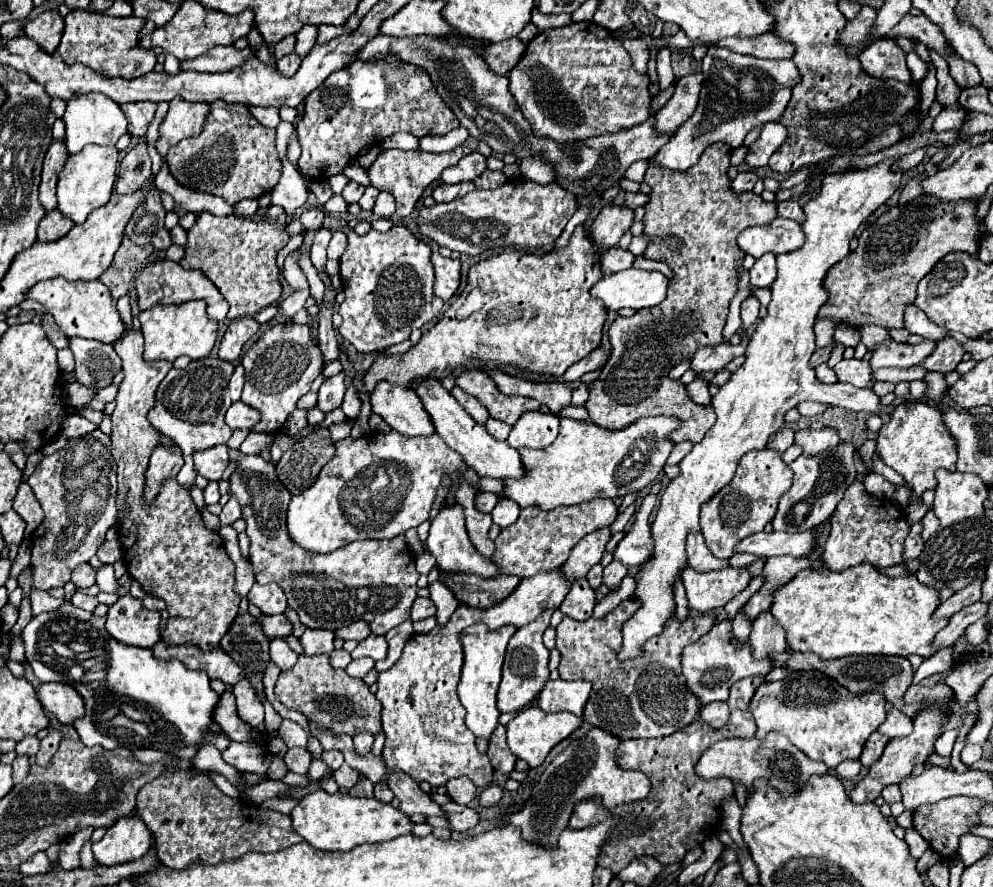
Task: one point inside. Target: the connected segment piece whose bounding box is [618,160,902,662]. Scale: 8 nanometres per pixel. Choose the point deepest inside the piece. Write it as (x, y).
(750, 407)

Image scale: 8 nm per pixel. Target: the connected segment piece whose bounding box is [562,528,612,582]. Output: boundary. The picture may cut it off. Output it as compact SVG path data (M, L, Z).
M602 528L582 538L580 544L570 552L566 564L562 564L562 574L566 576L566 580L574 582L578 578L586 578L588 570L600 562L604 554L604 546L610 540L610 536L612 536L610 530Z

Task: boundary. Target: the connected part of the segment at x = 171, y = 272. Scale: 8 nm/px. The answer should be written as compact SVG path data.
M158 260L158 262L148 264L140 272L140 276L136 278L136 290L138 290L138 306L140 306L140 310L148 310L154 304L182 304L182 302L188 302L188 300L204 298L208 302L208 310L210 310L212 320L222 322L222 320L226 320L226 314L228 314L226 298L206 278L204 272L184 270L180 264L170 262L170 260Z

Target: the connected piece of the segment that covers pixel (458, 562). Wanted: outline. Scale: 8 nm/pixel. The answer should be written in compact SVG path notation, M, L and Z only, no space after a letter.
M458 504L442 508L438 512L438 516L432 520L430 534L426 538L426 550L436 558L436 564L438 564L440 570L476 574L476 576L482 576L482 578L498 578L498 576L502 576L502 572L498 570L498 564L494 562L494 558L480 554L474 548L474 544L470 542L466 526L464 526L464 508L458 506Z

